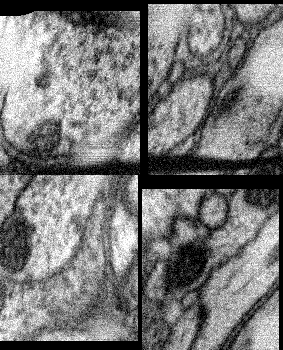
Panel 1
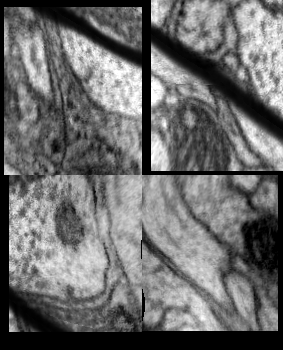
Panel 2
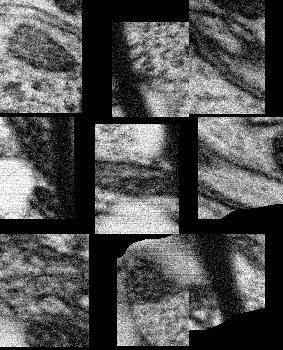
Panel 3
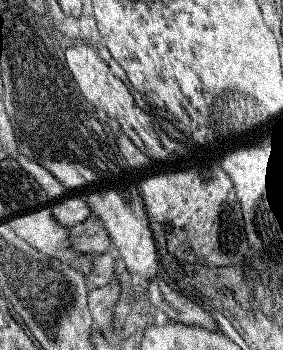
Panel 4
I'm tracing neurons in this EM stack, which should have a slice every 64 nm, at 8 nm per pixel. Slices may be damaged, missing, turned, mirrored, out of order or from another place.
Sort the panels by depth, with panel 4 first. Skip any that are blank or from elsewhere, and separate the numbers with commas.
4, 1, 2, 3

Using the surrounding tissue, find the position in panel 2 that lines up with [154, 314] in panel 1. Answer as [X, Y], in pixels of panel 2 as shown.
[19, 139]

